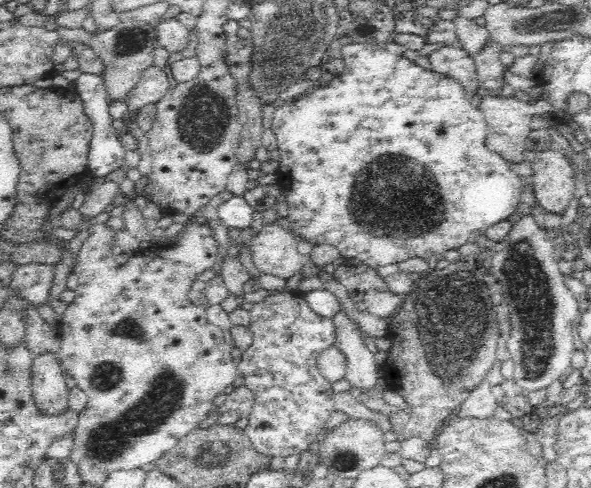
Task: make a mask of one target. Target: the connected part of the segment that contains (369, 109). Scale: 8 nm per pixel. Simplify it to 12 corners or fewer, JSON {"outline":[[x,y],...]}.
{"outline":[[372,43],[272,115],[291,233],[397,264],[525,179],[458,81]]}

